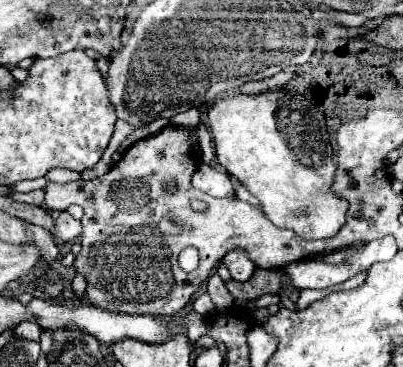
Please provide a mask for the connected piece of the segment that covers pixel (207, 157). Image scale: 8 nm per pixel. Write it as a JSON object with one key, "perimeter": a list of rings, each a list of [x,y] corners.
{"perimeter":[[[204,123],[198,125],[200,129],[200,149],[202,149],[202,163],[212,165],[214,161],[214,147],[212,147],[212,137],[208,133],[208,129],[204,127]]]}

